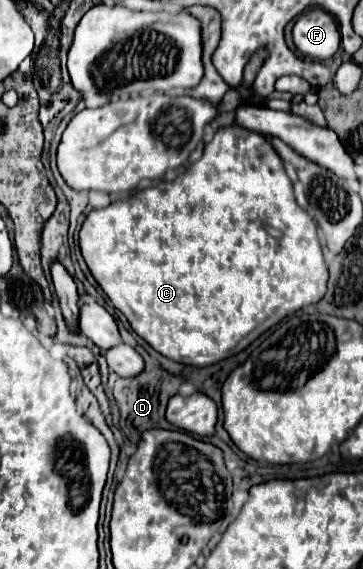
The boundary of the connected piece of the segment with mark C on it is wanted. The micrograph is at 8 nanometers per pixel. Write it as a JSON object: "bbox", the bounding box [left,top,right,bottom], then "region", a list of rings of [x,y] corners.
{"bbox":[79,124,329,366],"region":[[[237,124],[219,128],[215,132],[213,140],[205,146],[201,160],[191,164],[189,170],[183,176],[179,176],[177,180],[159,182],[157,186],[145,188],[127,200],[115,200],[107,208],[91,210],[79,232],[79,246],[81,246],[81,254],[87,262],[93,278],[103,288],[103,292],[109,296],[111,304],[125,314],[131,328],[145,342],[149,342],[151,348],[155,348],[159,354],[167,356],[169,360],[183,362],[189,366],[211,366],[233,354],[239,354],[253,340],[257,340],[265,330],[275,326],[281,318],[285,318],[291,312],[297,312],[303,306],[319,302],[323,298],[323,294],[327,292],[329,272],[327,272],[327,264],[323,260],[321,244],[317,238],[317,224],[295,202],[291,180],[285,174],[283,162],[281,162],[279,154],[275,152],[275,148],[265,140],[263,134],[251,132],[247,128],[237,128]]]}

